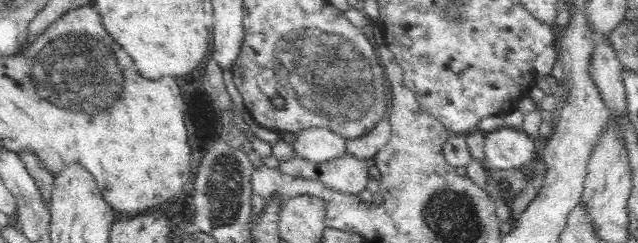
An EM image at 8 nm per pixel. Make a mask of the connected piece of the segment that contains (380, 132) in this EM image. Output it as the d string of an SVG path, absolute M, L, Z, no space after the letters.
M387 115L383 116L371 130L365 134L361 134L357 138L347 139L347 153L355 156L355 158L366 161L373 159L375 154L390 141L392 126Z

